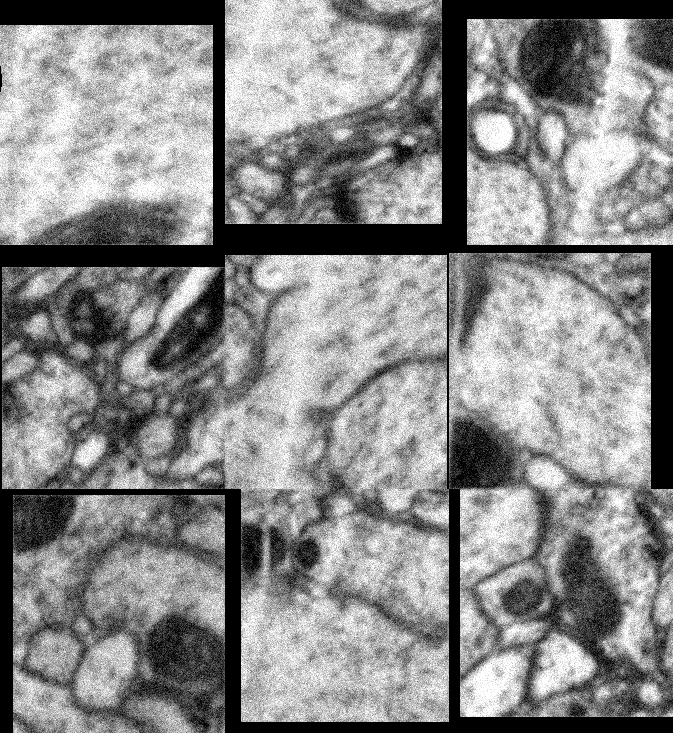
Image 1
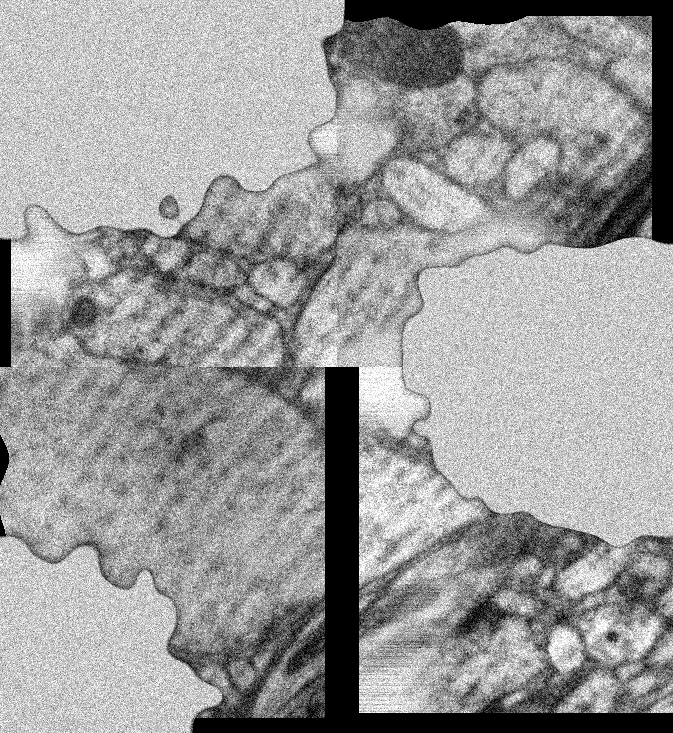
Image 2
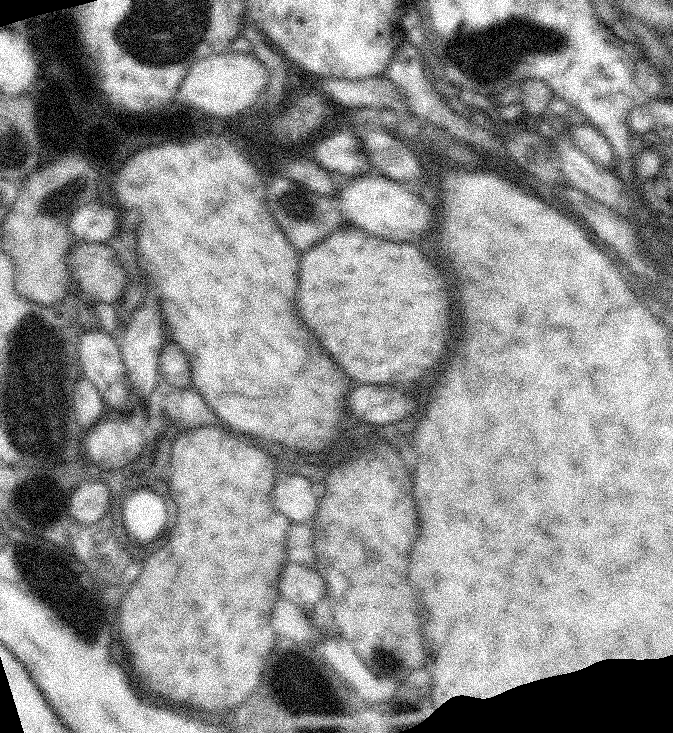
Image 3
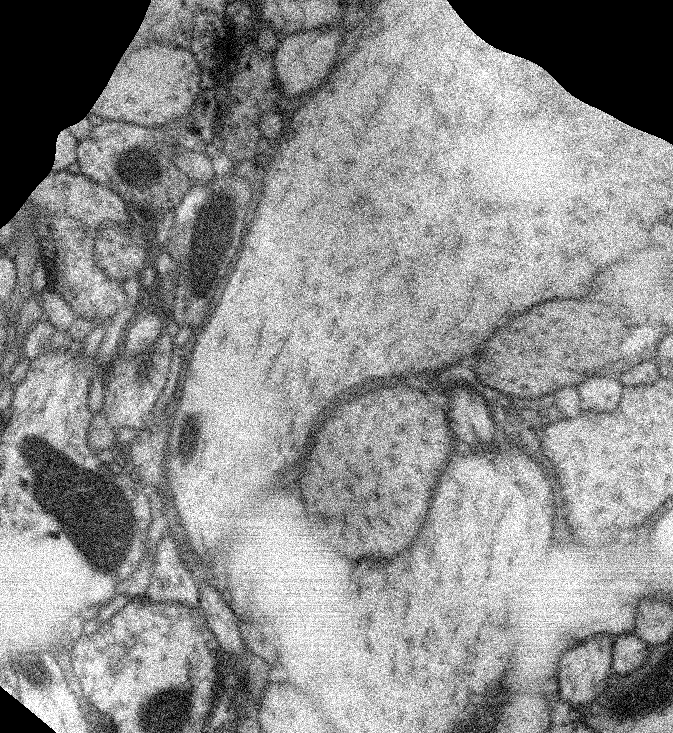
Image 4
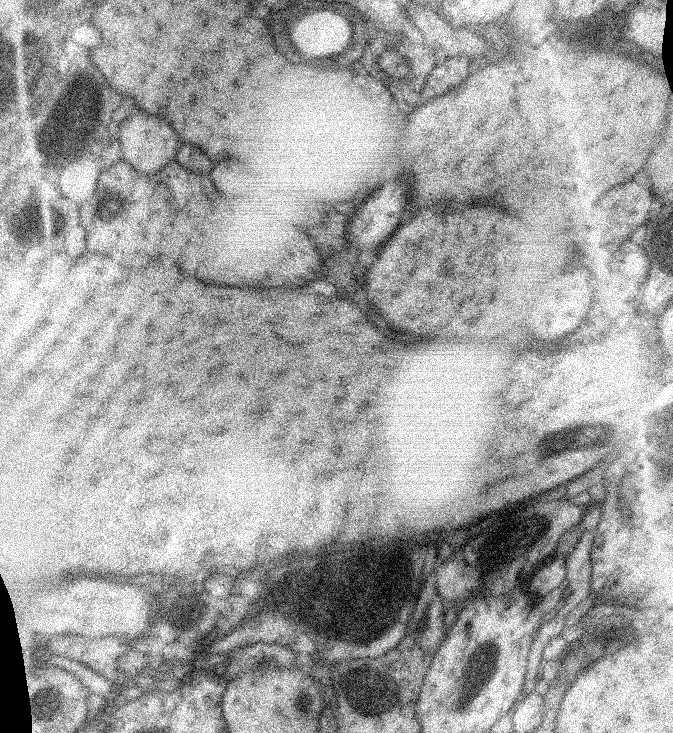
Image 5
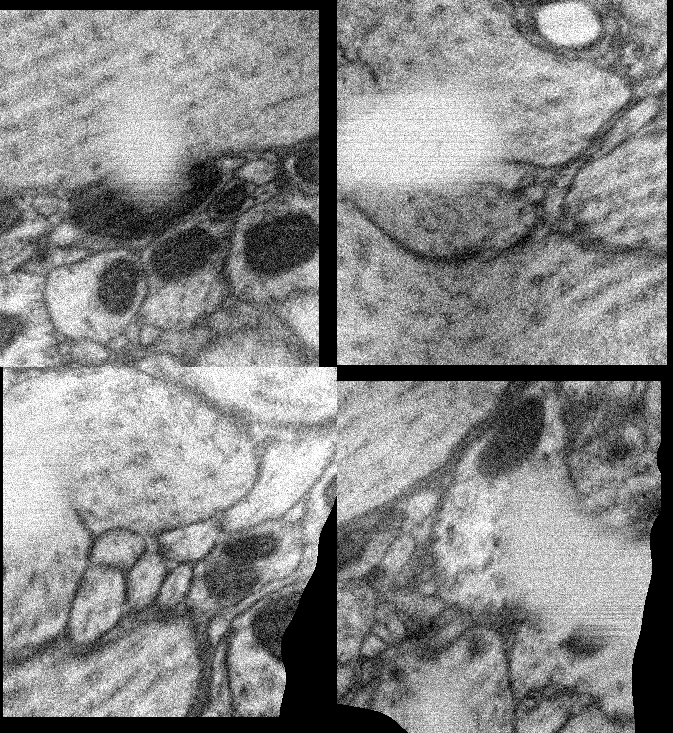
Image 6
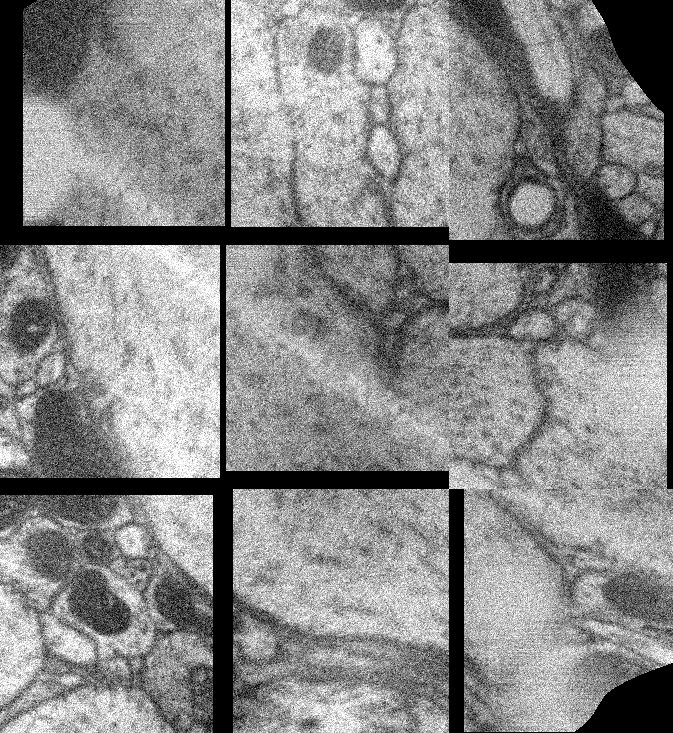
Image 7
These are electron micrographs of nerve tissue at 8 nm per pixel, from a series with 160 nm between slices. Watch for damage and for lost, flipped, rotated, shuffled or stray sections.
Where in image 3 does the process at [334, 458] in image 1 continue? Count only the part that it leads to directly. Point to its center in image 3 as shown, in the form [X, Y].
[381, 310]

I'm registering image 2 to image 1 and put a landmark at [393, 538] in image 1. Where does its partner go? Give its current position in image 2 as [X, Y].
[179, 303]

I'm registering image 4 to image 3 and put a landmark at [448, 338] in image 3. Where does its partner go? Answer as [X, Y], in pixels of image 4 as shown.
[354, 377]

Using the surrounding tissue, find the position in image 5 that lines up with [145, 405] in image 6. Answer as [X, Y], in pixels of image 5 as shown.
[577, 70]

